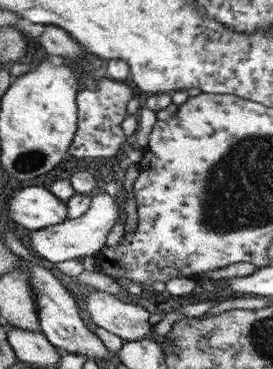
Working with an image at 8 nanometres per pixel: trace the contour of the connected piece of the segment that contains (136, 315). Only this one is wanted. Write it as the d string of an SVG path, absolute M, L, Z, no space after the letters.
M92 289L86 297L88 312L93 323L118 335L122 340L154 339L161 346L166 337L154 333L149 313L144 307L130 302L123 303L112 294Z

